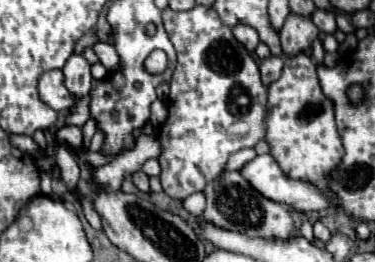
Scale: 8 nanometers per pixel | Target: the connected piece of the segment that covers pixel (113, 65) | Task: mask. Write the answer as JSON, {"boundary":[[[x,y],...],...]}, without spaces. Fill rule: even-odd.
{"boundary":[[[97,42],[97,44],[93,46],[93,50],[97,52],[99,60],[103,62],[103,66],[105,66],[109,72],[117,72],[117,70],[121,68],[121,60],[119,60],[119,56],[117,56],[117,52],[115,52],[115,48],[113,48],[111,44],[107,44],[107,42]]]}

